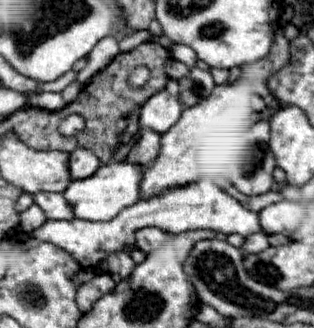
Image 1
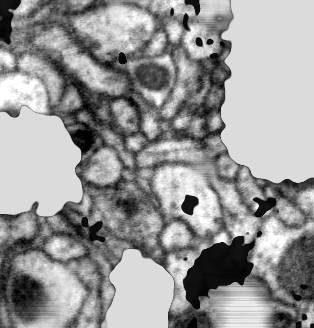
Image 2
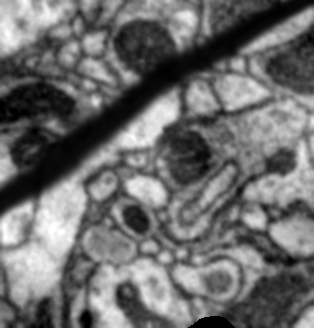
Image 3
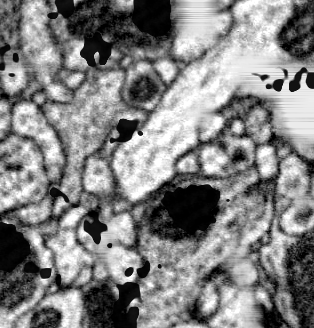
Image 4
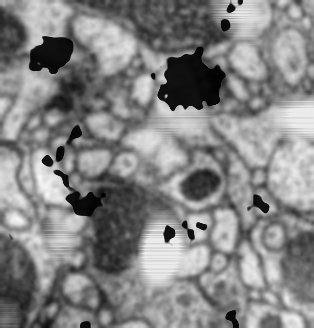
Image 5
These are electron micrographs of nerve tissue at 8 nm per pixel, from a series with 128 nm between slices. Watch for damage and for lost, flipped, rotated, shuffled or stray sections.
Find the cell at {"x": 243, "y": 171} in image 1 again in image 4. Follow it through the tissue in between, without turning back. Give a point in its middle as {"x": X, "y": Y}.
{"x": 143, "y": 89}

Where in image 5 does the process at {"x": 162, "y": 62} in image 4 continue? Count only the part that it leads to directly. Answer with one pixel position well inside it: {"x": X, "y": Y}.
{"x": 143, "y": 87}

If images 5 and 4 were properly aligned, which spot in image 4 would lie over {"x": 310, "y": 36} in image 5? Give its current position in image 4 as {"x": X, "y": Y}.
{"x": 3, "y": 36}

